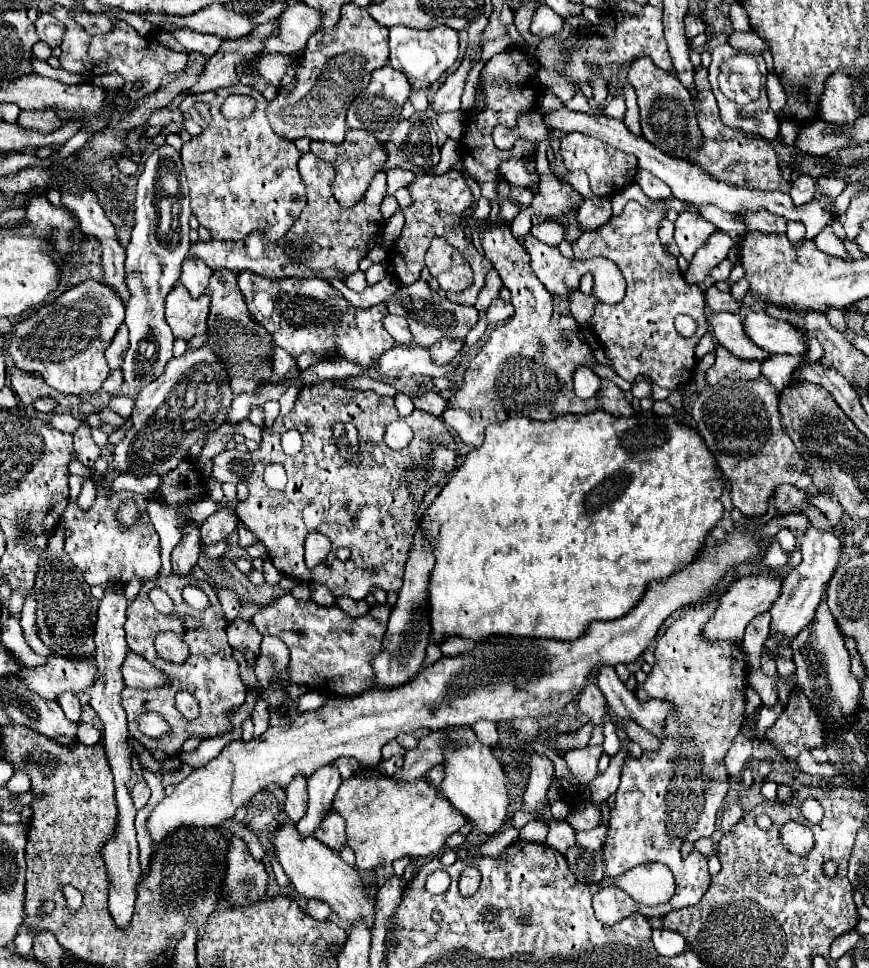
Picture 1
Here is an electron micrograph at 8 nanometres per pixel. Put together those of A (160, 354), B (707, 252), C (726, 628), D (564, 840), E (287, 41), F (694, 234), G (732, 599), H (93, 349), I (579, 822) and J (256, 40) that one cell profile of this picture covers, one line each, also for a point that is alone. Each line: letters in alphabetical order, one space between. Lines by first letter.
A
B
C G
D
E
F
H
I
J

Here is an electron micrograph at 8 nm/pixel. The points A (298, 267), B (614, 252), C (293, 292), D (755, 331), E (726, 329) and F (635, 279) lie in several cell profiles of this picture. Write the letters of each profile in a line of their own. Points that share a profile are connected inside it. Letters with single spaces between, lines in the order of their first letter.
A
B F
C
D
E

